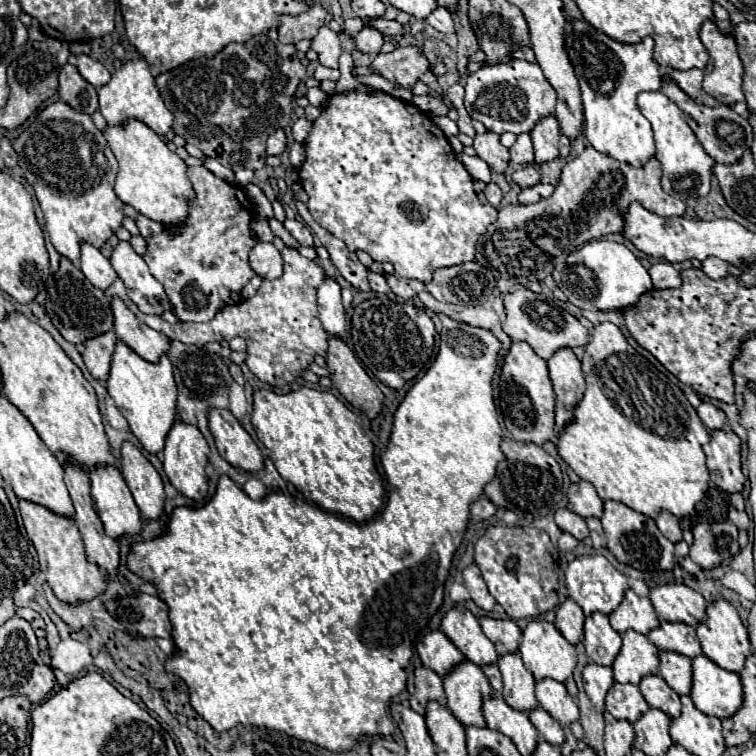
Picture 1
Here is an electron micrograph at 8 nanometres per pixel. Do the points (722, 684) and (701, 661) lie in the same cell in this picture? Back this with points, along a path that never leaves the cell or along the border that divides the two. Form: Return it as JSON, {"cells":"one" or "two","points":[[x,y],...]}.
{"cells":"one","points":[[720,685]]}

